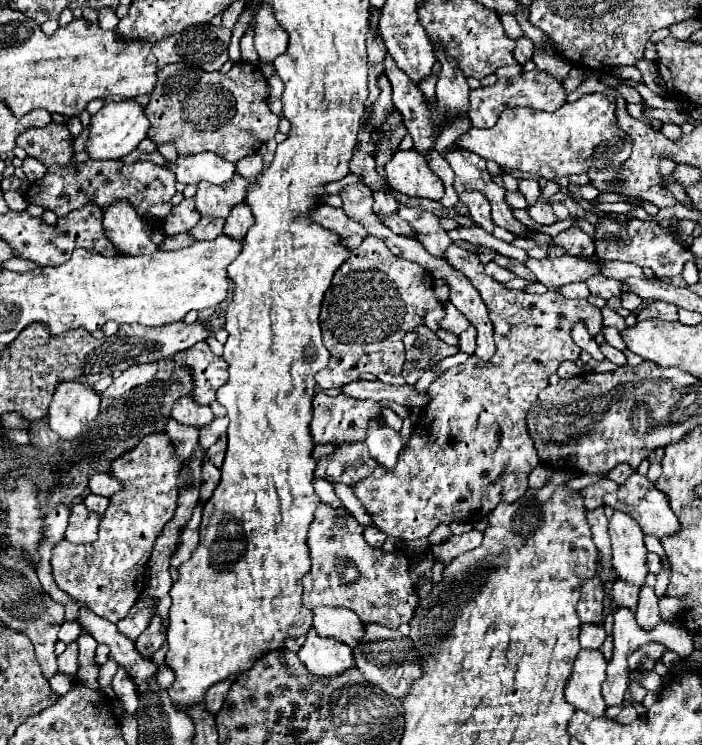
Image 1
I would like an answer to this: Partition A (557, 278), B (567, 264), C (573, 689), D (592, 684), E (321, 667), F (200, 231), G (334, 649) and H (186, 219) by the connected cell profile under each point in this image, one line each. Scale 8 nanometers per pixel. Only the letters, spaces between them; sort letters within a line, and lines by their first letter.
A B
C D
E G
F
H

